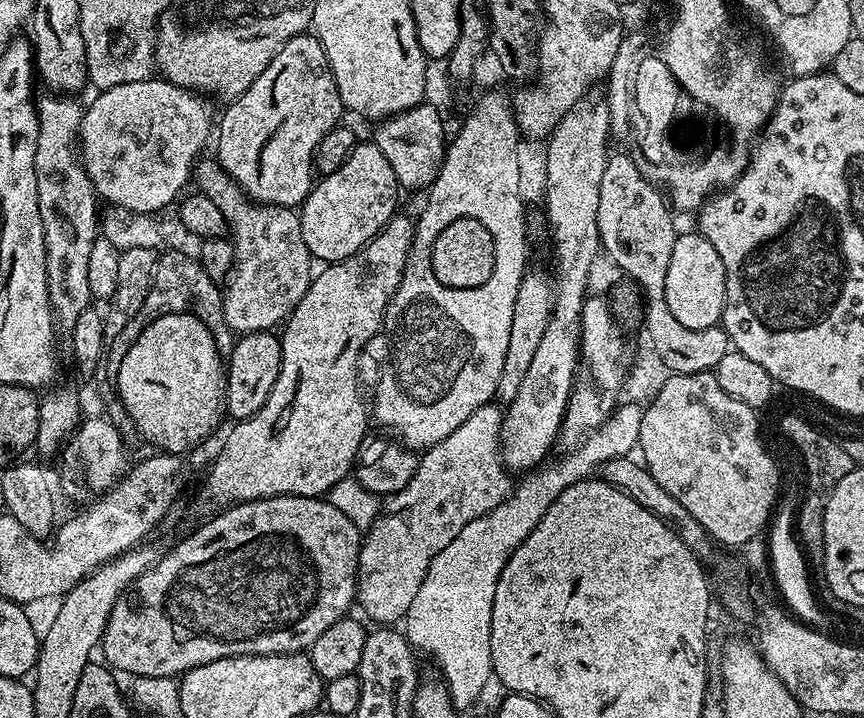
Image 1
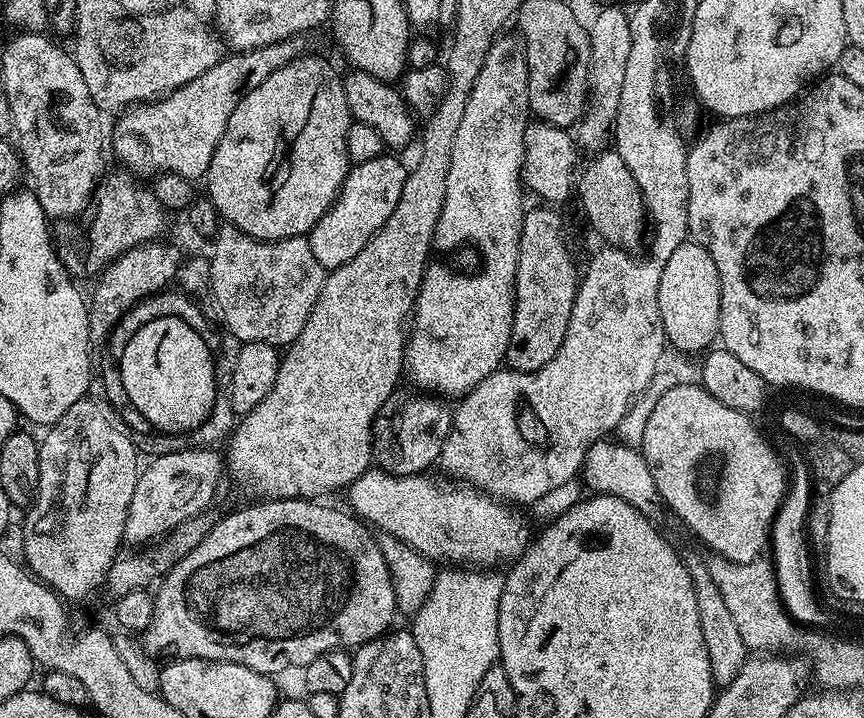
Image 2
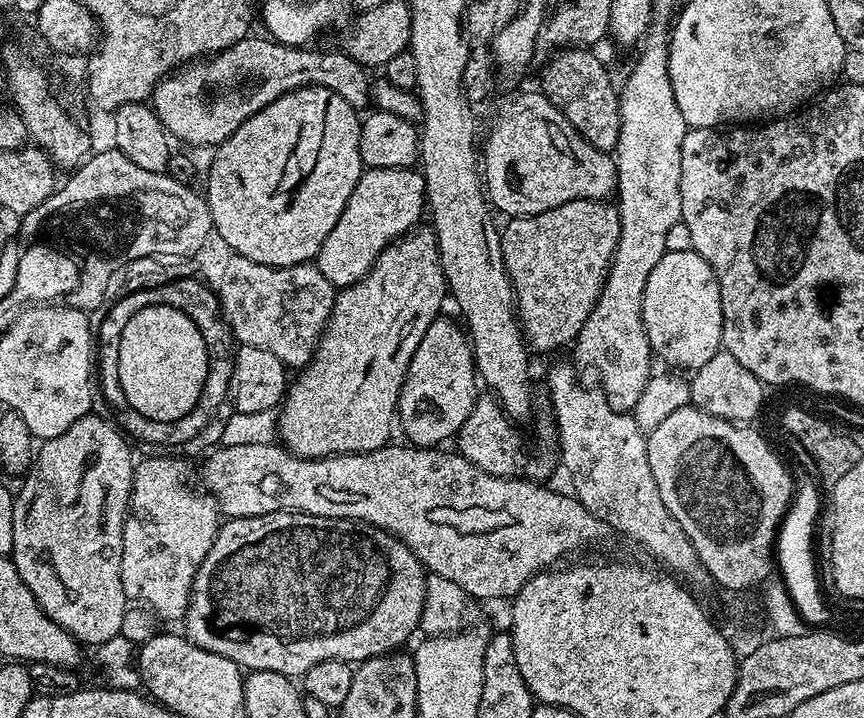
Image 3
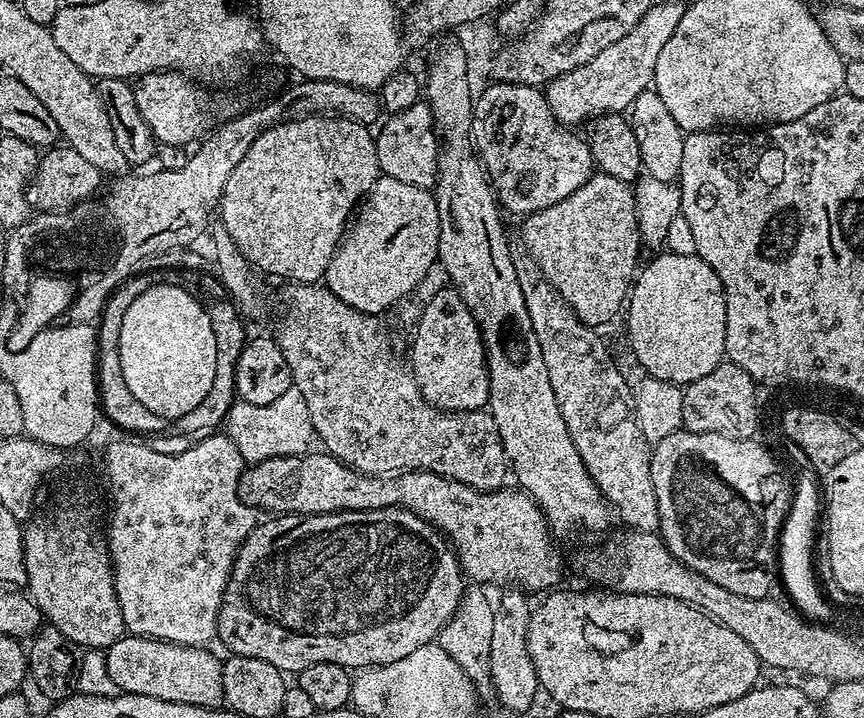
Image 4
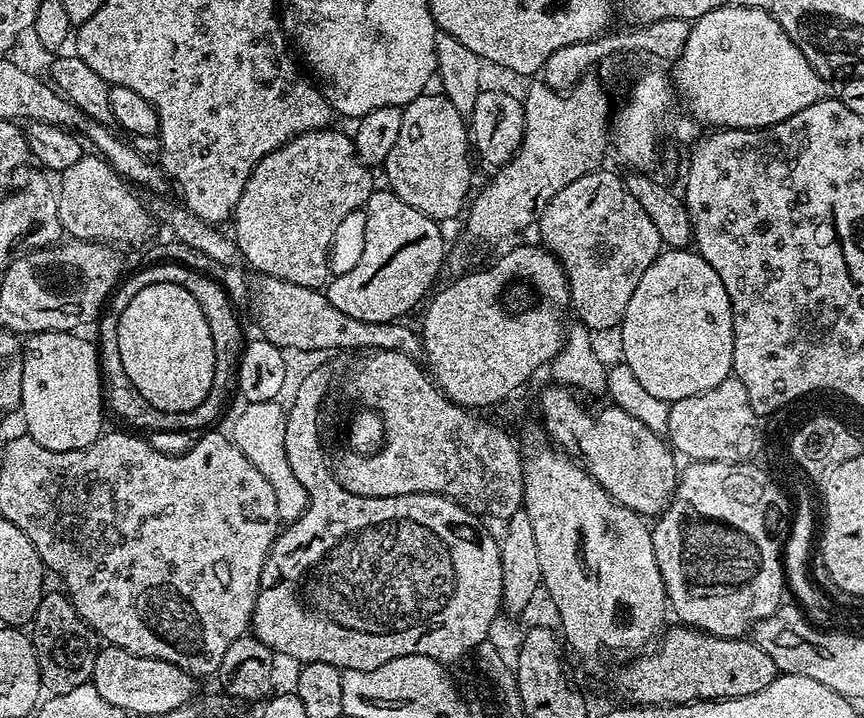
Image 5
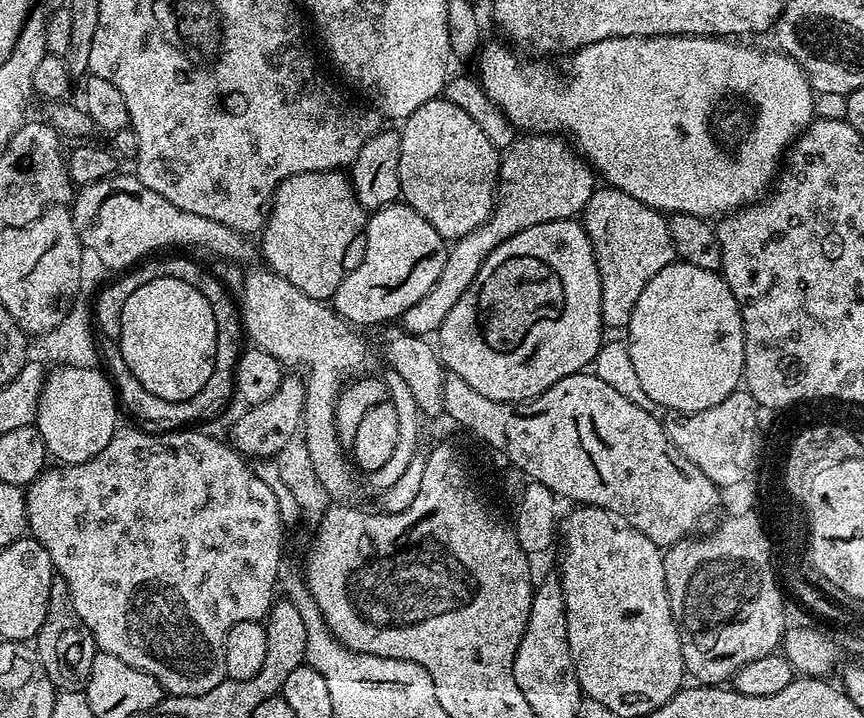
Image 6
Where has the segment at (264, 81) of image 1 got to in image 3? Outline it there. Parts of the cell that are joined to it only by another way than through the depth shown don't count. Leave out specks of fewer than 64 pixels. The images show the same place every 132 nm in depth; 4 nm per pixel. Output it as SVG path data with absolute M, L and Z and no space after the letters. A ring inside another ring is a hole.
M310 86L299 88L293 92L282 94L270 106L266 106L258 114L246 118L230 138L226 138L220 144L215 145L212 156L212 165L208 168L208 188L206 187L206 199L210 206L212 215L212 227L215 235L224 239L224 244L235 255L242 258L250 258L250 262L262 262L262 266L274 266L275 268L285 268L286 266L298 266L315 261L320 253L322 242L326 242L326 234L334 230L334 222L342 218L342 210L346 210L346 202L350 202L350 194L354 194L354 186L358 186L358 178L361 172L365 171L360 153L360 121L357 109L346 102L334 90L326 90L326 86Z

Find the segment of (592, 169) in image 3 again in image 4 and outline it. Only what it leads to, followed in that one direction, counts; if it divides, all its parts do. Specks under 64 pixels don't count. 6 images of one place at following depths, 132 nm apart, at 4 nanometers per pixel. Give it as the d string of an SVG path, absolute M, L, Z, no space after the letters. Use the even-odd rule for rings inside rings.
M489 83L481 97L474 100L472 109L472 142L483 164L488 183L505 213L513 212L527 218L533 212L546 210L562 198L570 198L594 174L592 151L583 135L575 136L571 127L556 119L550 110L547 95L540 88L524 85Z

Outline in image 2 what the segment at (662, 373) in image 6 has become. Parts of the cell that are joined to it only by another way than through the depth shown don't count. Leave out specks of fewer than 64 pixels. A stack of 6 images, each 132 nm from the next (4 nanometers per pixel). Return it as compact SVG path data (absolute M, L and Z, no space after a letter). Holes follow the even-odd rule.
M686 242L674 250L658 282L658 310L662 310L664 339L680 352L703 353L720 335L720 279L714 258L701 244Z

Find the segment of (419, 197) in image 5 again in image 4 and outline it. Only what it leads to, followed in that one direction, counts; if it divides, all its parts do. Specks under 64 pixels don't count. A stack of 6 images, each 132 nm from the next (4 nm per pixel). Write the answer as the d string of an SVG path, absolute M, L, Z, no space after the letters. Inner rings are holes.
M417 102L406 110L391 113L387 119L379 125L380 133L377 131L374 136L381 173L398 178L398 182L410 182L410 186L435 189L440 142L430 106Z

